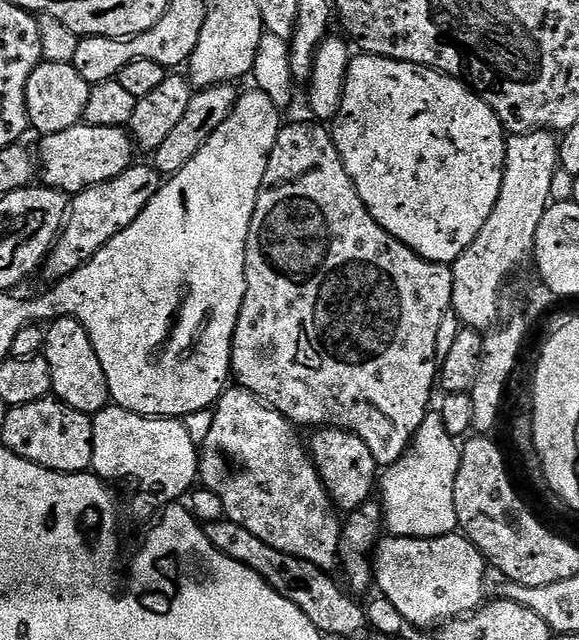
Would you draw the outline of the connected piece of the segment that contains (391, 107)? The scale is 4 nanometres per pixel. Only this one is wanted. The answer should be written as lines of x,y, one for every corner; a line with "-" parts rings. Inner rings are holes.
356,55
347,71
341,106
333,121
333,135
341,162
349,178
353,178
357,186
357,194
361,194
361,202
365,202
369,214
373,214
376,222
393,238
409,246
421,258
438,264
454,264
456,258
471,245
473,238
477,238
481,226
485,226
485,218
493,214
493,206
497,206
497,194
501,194
508,142
503,123
497,118
497,114
493,114
493,110
478,92
467,87
463,81
454,80
452,76
446,76
444,72
438,72
435,68
426,68
420,64
410,64
384,56

